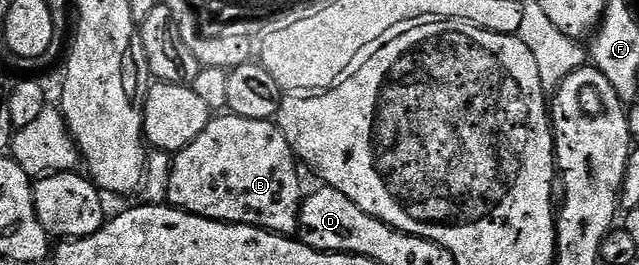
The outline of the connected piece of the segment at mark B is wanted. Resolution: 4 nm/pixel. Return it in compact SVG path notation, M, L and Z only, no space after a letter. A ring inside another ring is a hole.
M222 112L217 116L211 117L208 128L204 128L204 132L200 132L200 136L196 136L196 140L192 140L192 144L188 144L188 148L179 150L173 155L170 163L170 183L166 189L166 197L169 205L175 206L176 209L183 210L189 214L200 216L201 218L216 220L217 222L231 222L233 226L255 226L261 230L271 230L274 234L294 236L297 235L300 230L302 205L304 203L302 174L298 169L300 169L298 155L294 153L293 148L288 144L288 140L284 136L284 132L278 126L277 121L248 120L244 116L236 116L229 112Z

